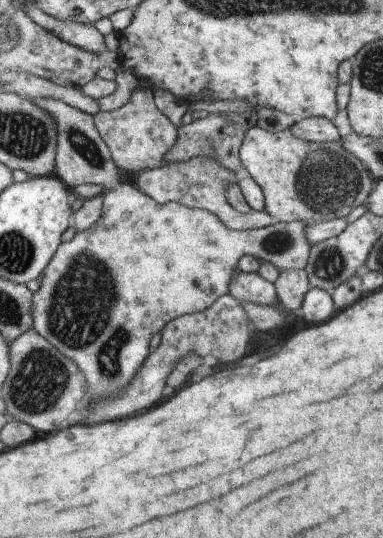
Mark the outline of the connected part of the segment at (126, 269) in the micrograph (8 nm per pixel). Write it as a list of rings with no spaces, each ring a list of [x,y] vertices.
[[[38,98],[33,102],[39,104],[43,109],[53,117],[54,124],[58,130],[58,152],[57,152],[57,169],[55,176],[62,181],[70,189],[77,185],[100,185],[103,186],[103,214],[101,218],[95,222],[95,226],[88,231],[82,233],[77,232],[75,236],[66,243],[59,245],[58,252],[55,253],[50,265],[46,268],[46,272],[42,274],[40,279],[40,287],[34,292],[34,329],[39,331],[55,348],[58,348],[63,354],[72,358],[79,368],[86,374],[88,380],[88,398],[99,396],[109,396],[114,399],[134,378],[141,372],[141,368],[145,365],[146,358],[151,354],[151,338],[162,332],[165,325],[169,321],[174,321],[181,315],[190,315],[193,313],[202,313],[210,306],[213,306],[219,298],[228,292],[231,274],[235,270],[236,262],[243,255],[253,255],[256,259],[263,263],[272,264],[277,270],[284,271],[287,269],[303,269],[306,265],[310,244],[306,239],[304,230],[307,226],[303,221],[281,222],[276,221],[270,225],[244,229],[243,231],[231,230],[225,226],[224,222],[211,211],[190,207],[180,202],[171,201],[167,204],[159,204],[154,198],[141,191],[134,182],[134,178],[123,178],[123,174],[118,164],[114,161],[110,146],[102,139],[99,134],[94,115],[86,113],[80,108],[71,106],[63,100],[55,100],[50,98]]]

